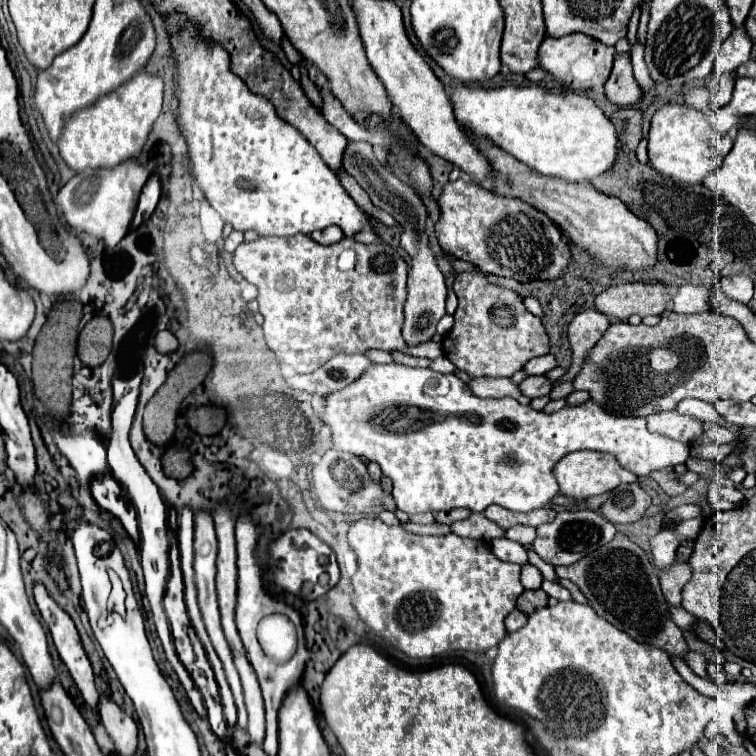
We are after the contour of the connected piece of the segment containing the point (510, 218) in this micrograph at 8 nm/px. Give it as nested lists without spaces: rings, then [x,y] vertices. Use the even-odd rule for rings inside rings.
[[[464,179],[450,181],[442,195],[438,197],[438,205],[442,215],[436,223],[436,237],[444,251],[454,253],[462,261],[470,261],[480,267],[484,273],[494,273],[502,277],[512,277],[518,283],[528,281],[548,281],[564,275],[564,267],[568,267],[568,239],[562,231],[538,209],[530,207],[520,199],[506,199],[492,195],[488,189],[482,189],[478,183],[468,183]]]

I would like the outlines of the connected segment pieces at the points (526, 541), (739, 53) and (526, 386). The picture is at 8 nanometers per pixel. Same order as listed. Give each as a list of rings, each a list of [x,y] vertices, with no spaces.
[[[514,525],[514,527],[506,529],[506,539],[518,541],[522,545],[530,545],[536,539],[536,529],[528,527],[528,525]]]
[[[734,27],[732,35],[720,45],[720,51],[714,63],[714,73],[722,75],[726,71],[734,71],[738,65],[750,59],[750,49],[752,49],[750,35],[746,35],[744,27]]]
[[[526,377],[518,387],[520,387],[522,395],[536,399],[536,397],[548,395],[550,389],[552,389],[552,383],[546,377]]]

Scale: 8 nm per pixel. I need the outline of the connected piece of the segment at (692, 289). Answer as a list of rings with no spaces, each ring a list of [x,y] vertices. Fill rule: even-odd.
[[[684,285],[674,295],[674,311],[678,313],[702,313],[710,309],[710,297],[712,289],[696,287],[696,285]]]

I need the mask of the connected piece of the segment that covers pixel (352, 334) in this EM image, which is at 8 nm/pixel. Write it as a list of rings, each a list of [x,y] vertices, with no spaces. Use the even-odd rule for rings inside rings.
[[[308,235],[294,237],[258,237],[252,243],[242,243],[234,255],[234,267],[252,285],[258,287],[260,313],[264,317],[264,337],[280,363],[290,365],[298,373],[312,373],[322,367],[334,353],[364,353],[366,349],[398,349],[402,353],[436,359],[442,355],[442,345],[430,341],[422,347],[408,347],[402,339],[404,303],[408,263],[386,243],[358,243],[342,239],[332,245],[320,245]]]

